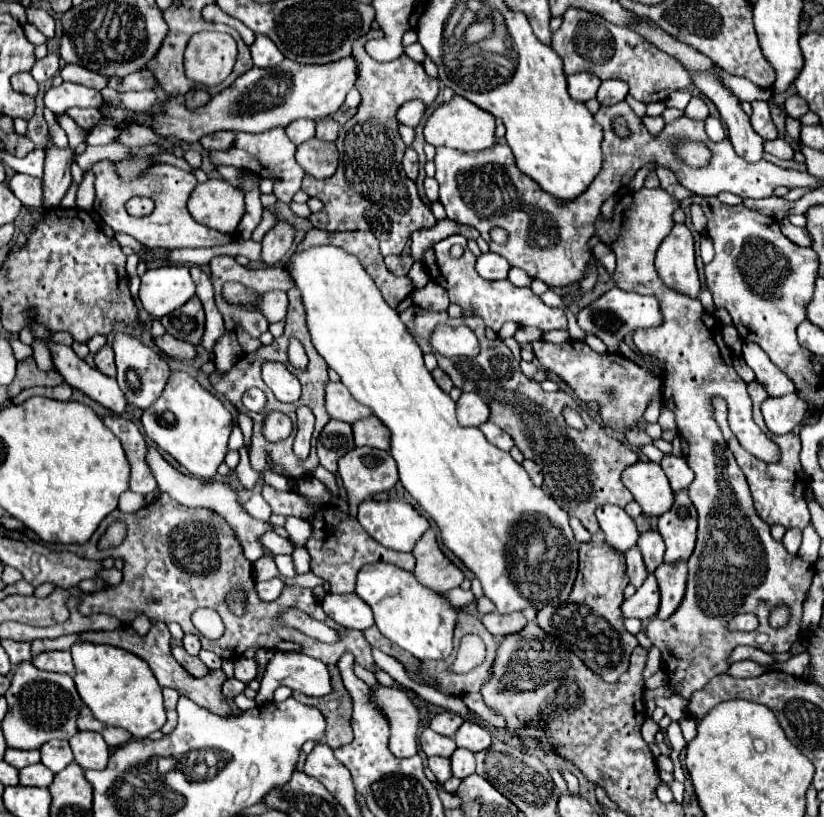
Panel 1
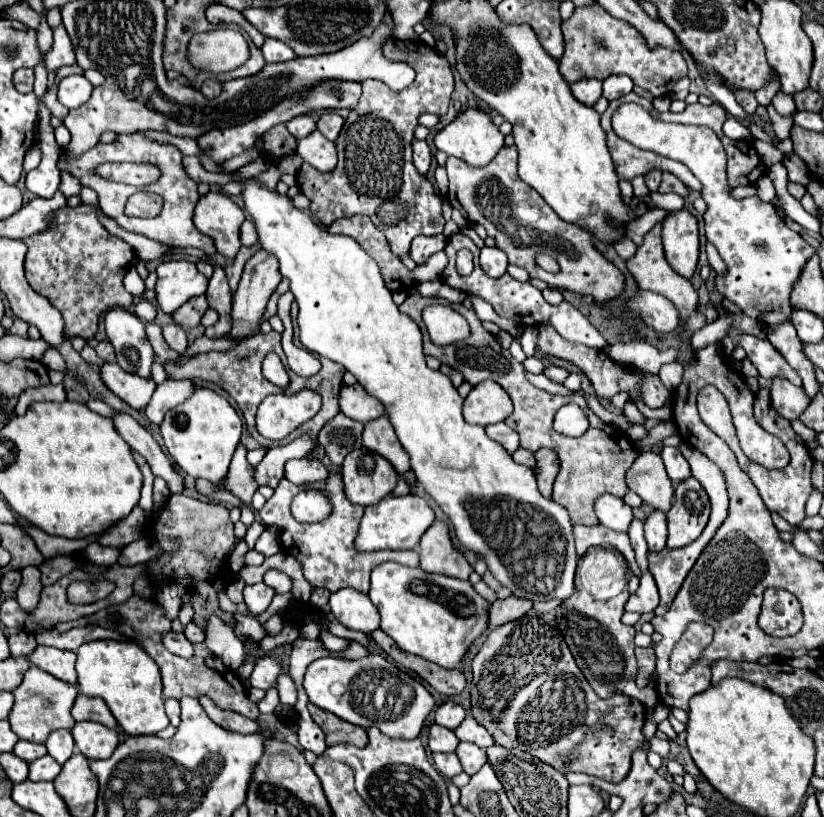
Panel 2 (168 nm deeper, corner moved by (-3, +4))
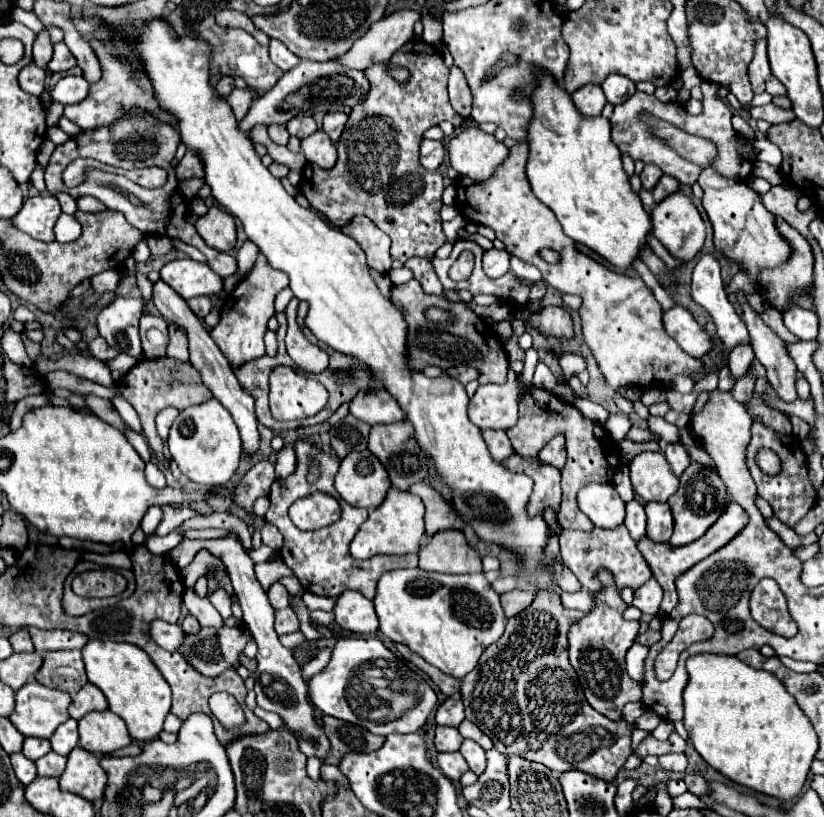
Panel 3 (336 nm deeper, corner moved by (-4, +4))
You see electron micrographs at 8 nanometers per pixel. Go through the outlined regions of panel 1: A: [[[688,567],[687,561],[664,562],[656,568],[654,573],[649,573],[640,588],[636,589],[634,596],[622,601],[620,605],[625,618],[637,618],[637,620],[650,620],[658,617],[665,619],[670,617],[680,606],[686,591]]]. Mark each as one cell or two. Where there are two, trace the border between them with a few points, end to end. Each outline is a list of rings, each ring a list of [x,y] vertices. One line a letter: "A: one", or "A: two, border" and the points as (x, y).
A: two, border (653, 573), (652, 575), (659, 589), (659, 606), (655, 613), (656, 616)

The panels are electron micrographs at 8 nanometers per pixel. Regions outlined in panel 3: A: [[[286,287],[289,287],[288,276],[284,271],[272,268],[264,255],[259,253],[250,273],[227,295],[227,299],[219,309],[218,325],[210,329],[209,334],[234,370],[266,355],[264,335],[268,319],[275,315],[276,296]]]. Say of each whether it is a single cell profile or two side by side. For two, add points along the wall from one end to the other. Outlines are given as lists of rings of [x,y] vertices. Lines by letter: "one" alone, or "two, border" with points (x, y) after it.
A: one

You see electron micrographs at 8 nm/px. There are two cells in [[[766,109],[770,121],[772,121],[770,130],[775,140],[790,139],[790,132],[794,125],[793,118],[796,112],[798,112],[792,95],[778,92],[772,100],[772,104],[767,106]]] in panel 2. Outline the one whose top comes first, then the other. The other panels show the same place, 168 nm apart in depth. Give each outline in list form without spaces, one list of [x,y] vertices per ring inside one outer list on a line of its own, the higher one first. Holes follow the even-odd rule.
[[[778,92],[773,98],[772,105],[781,116],[794,116],[798,112],[792,95],[782,94],[782,92]]]
[[[770,104],[766,107],[770,121],[772,121],[771,132],[774,135],[775,140],[782,141],[785,139],[790,139],[790,132],[792,131],[794,122],[794,116],[781,116],[777,113],[777,110],[773,108],[773,105]]]

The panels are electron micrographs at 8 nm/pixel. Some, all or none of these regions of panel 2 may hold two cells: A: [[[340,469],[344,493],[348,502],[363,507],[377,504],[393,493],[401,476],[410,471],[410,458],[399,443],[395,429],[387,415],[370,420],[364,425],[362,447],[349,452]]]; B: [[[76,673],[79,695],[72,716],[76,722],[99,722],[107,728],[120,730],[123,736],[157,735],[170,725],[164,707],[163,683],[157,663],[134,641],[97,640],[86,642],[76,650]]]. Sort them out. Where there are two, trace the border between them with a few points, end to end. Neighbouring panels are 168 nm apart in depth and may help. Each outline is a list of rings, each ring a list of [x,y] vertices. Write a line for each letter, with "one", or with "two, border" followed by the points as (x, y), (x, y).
A: two, border (362, 447), (364, 446), (382, 455), (400, 476)
B: two, border (80, 694), (83, 693), (88, 697), (100, 697), (120, 729)

